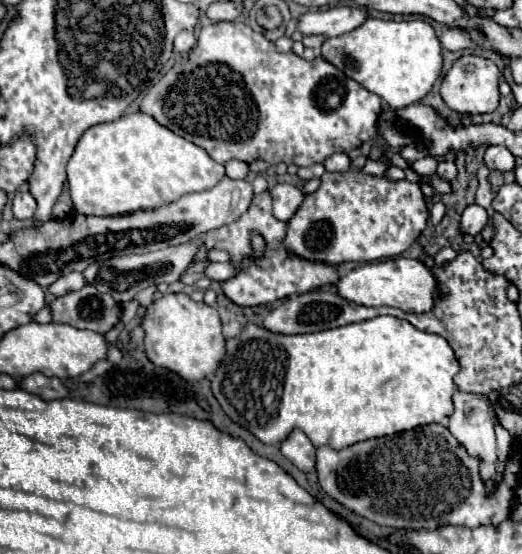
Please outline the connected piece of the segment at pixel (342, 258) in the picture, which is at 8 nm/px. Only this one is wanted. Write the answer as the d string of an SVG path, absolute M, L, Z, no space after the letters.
M359 156L353 160L351 170L347 172L325 172L321 176L321 186L305 198L301 208L293 214L287 226L285 244L287 250L291 250L297 256L303 256L307 260L321 260L327 264L341 264L341 262L373 262L383 258L393 258L401 252L405 252L417 236L427 226L427 206L423 200L423 192L419 184L409 180L385 180L379 176L367 176L361 174L359 168L365 164L365 158Z

